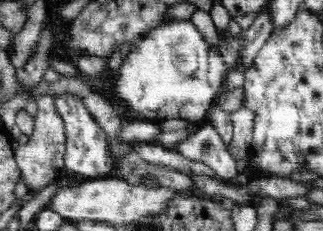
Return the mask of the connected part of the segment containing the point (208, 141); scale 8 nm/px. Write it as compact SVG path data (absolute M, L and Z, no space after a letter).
M209 122L202 127L190 129L187 138L180 141L174 151L187 159L208 165L221 181L234 181L239 175L236 161L229 154L227 144Z

